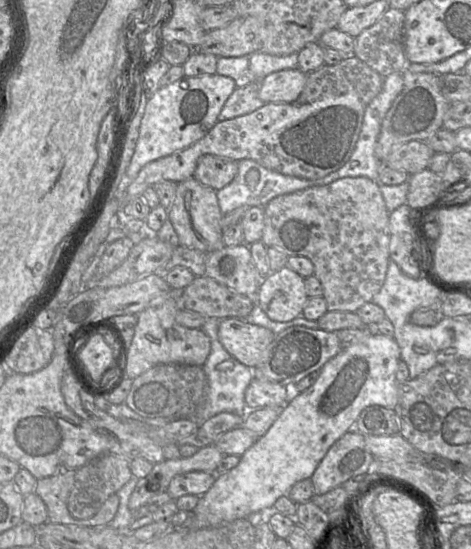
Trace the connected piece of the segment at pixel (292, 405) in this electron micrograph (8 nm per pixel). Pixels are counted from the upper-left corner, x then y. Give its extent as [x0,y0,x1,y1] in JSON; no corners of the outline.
[184,333,400,528]

